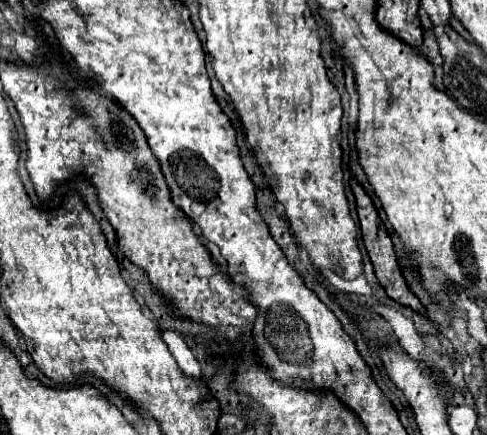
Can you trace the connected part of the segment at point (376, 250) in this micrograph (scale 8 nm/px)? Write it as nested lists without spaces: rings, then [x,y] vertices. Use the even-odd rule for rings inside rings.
[[[351,182],[351,188],[353,188],[353,194],[355,194],[355,198],[357,198],[357,214],[359,214],[359,224],[361,224],[361,232],[363,232],[363,242],[365,242],[365,248],[367,248],[369,258],[371,258],[371,262],[373,262],[375,276],[379,278],[379,282],[381,282],[381,286],[385,288],[385,292],[387,292],[389,298],[393,298],[393,300],[399,302],[399,304],[405,304],[405,306],[413,308],[413,310],[419,312],[419,314],[425,314],[423,304],[413,296],[413,292],[409,290],[409,286],[405,284],[405,278],[403,278],[403,274],[401,274],[401,270],[399,270],[399,264],[397,264],[397,258],[395,258],[395,250],[393,250],[391,236],[389,236],[385,224],[381,222],[381,218],[379,218],[379,214],[377,214],[377,208],[375,208],[371,196],[363,190],[363,186],[361,186],[359,182]]]

